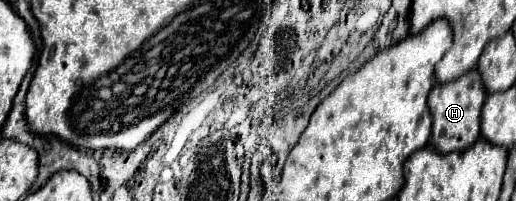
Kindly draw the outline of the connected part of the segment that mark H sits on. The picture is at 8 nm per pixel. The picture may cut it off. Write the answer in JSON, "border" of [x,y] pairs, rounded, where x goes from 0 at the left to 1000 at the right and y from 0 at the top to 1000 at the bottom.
{"border":[[[911,348],[888,398],[845,418],[829,478],[829,527],[837,557],[837,726],[857,756],[903,746],[930,687],[930,557],[942,498],[942,438],[926,348]]]}

